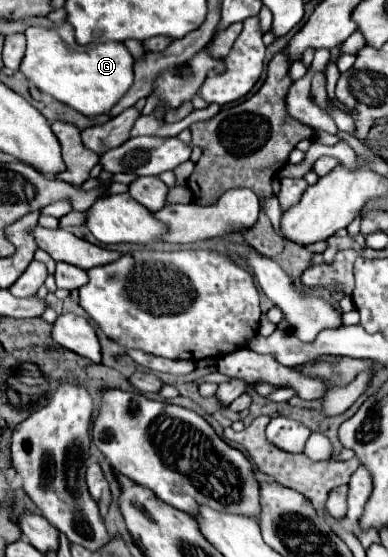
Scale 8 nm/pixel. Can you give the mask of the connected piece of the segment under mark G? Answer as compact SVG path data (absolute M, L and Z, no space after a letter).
M67 22L53 28L31 26L25 30L25 36L27 36L27 52L21 62L21 72L25 74L25 78L31 80L41 92L51 94L55 100L79 110L85 116L107 114L109 106L113 106L113 102L117 102L117 98L121 98L121 94L125 94L125 90L129 90L129 86L133 84L133 56L123 42L81 46L75 42L73 26Z

